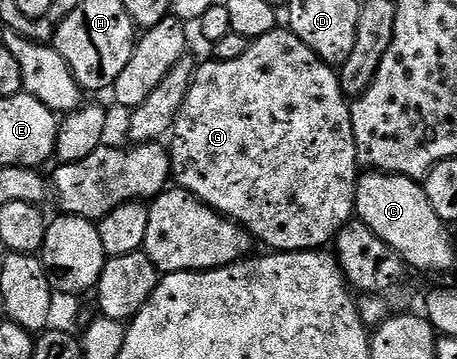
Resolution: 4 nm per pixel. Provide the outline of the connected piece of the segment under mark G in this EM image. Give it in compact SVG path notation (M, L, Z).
M287 28L271 30L266 36L249 41L246 52L238 56L238 60L197 65L192 83L188 85L188 95L178 112L176 122L170 131L170 157L172 159L172 178L179 189L190 192L200 202L206 203L211 210L217 210L226 218L232 219L244 227L257 243L265 242L272 252L291 252L293 250L319 250L327 247L335 239L341 228L353 221L356 213L356 180L358 163L356 161L356 145L354 144L354 128L352 127L352 111L349 99L344 97L337 71L327 66L298 36L294 36Z

